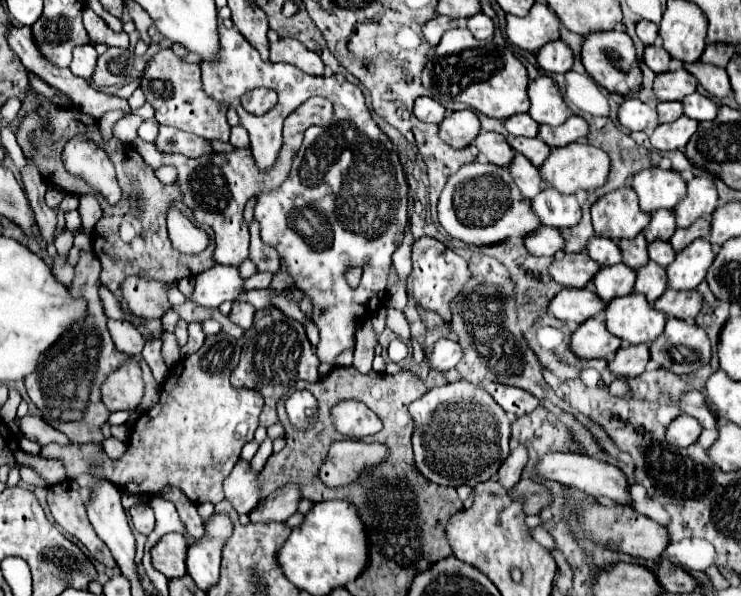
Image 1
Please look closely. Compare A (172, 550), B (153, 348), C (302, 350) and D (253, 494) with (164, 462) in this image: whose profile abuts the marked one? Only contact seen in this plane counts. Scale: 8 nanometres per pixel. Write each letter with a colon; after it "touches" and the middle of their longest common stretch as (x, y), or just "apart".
A: apart
B: touches (166, 377)
C: touches (246, 387)
D: touches (226, 477)

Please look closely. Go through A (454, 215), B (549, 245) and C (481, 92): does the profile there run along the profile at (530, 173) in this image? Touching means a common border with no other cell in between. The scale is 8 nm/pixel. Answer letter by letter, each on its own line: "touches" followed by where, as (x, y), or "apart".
A: touches (517, 185)
B: apart
C: apart

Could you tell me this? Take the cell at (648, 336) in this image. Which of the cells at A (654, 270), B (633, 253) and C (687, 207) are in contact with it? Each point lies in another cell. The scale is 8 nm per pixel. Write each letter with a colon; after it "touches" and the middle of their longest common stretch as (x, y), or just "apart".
A: touches (644, 296)
B: apart
C: apart

